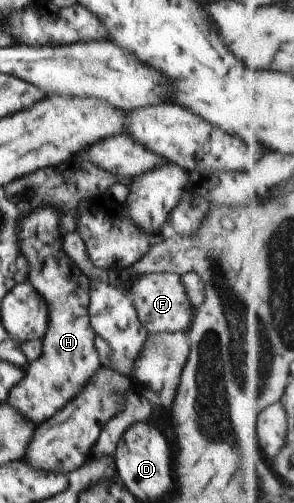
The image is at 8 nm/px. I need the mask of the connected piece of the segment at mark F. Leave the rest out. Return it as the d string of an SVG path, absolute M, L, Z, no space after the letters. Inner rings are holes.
M144 273L142 276L136 275L129 280L129 288L124 288L124 291L129 291L134 297L133 306L135 307L140 323L145 327L148 334L154 335L157 333L185 333L189 330L193 320L194 308L189 304L187 295L181 282L181 276L175 273Z

